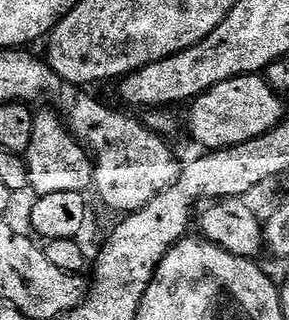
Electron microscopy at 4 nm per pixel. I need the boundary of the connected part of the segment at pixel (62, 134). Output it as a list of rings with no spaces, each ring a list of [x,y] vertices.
[[[45,111],[34,112],[32,142],[28,142],[28,150],[24,153],[29,191],[34,192],[35,197],[64,192],[89,193],[94,183],[94,162],[89,151],[70,135],[69,128],[57,112]]]

